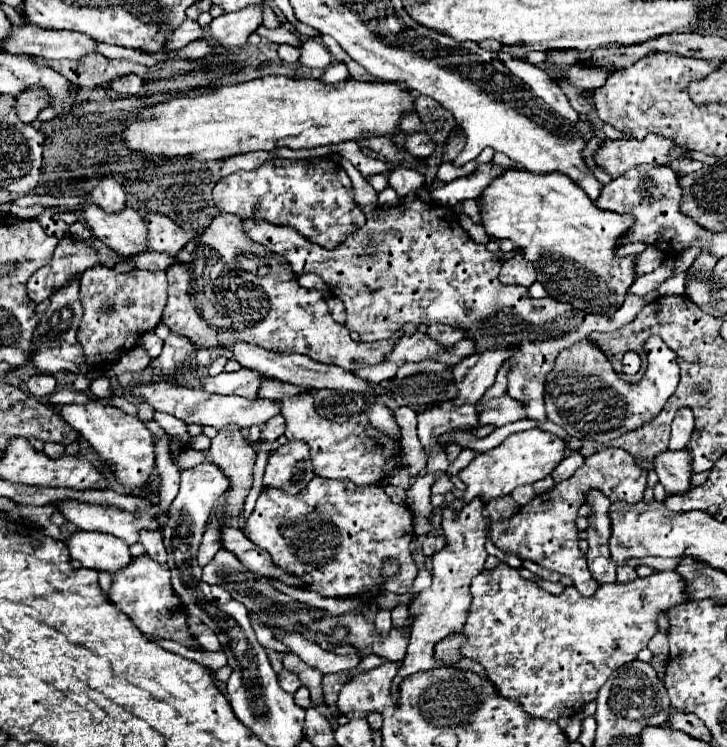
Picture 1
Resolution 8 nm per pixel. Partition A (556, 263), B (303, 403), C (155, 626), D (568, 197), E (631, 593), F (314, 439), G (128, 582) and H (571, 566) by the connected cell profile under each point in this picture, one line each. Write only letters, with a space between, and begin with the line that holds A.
A D
B F
C G
E
H

